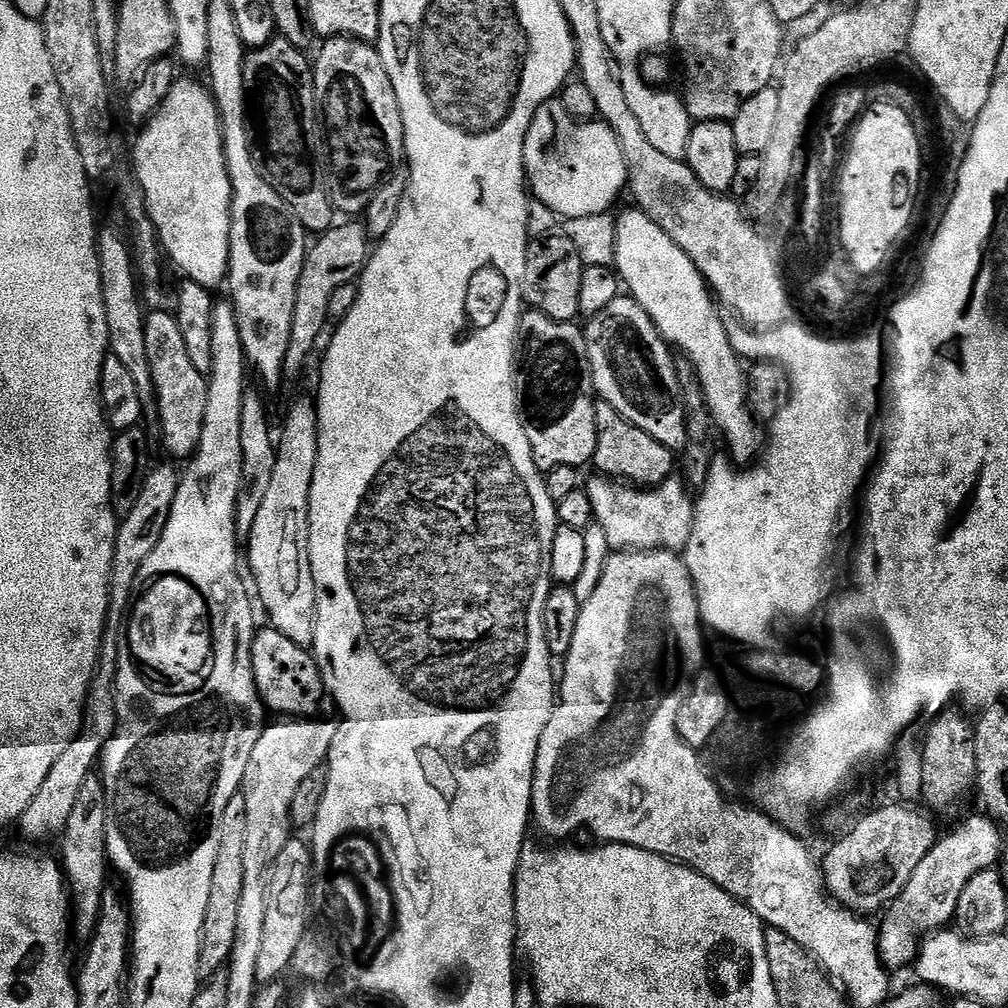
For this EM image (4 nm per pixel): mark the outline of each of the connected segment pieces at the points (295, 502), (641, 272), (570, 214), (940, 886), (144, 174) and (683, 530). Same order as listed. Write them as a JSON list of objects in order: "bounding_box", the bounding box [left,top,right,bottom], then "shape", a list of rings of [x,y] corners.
[{"bounding_box":[246,399,319,649],"shape":[[[311,399],[294,401],[288,408],[288,417],[284,420],[284,433],[278,436],[277,462],[274,463],[270,487],[262,506],[259,507],[258,516],[250,520],[252,532],[246,537],[246,564],[247,567],[248,564],[252,567],[252,576],[256,579],[255,595],[258,597],[259,607],[261,604],[268,615],[267,623],[286,634],[290,642],[307,649],[311,649],[316,629],[316,587],[308,553],[308,507],[314,466],[318,458],[319,433],[315,403]]]},{"bounding_box":[614,206,762,462],"shape":[[[635,206],[629,208],[629,212],[622,213],[614,220],[614,267],[623,287],[630,293],[632,299],[640,303],[642,310],[646,310],[646,314],[650,314],[664,343],[675,349],[679,355],[687,356],[688,361],[695,366],[696,378],[704,390],[704,403],[708,405],[708,415],[711,416],[712,423],[718,432],[720,428],[725,442],[728,443],[727,455],[736,462],[755,461],[762,450],[761,425],[748,409],[746,368],[730,342],[729,327],[720,317],[721,309],[708,287],[708,281],[700,273],[698,266],[694,266],[694,262],[690,262],[690,258],[686,258],[682,246],[678,246],[674,242],[674,238],[670,238],[670,234],[666,234],[666,230],[662,230],[662,226],[658,226],[658,222],[651,220],[648,215]]]},{"bounding_box":[524,98,628,221],"shape":[[[556,98],[538,106],[530,122],[524,143],[524,174],[531,195],[565,221],[603,217],[628,183],[626,158],[622,158],[614,130],[599,118],[578,122]]]},{"bounding_box":[878,814,1004,970],"shape":[[[987,814],[979,815],[966,817],[949,836],[941,835],[937,839],[930,854],[918,862],[910,882],[906,882],[906,890],[902,890],[902,894],[883,913],[884,921],[878,924],[878,939],[880,960],[885,968],[895,970],[907,964],[909,967],[920,951],[922,937],[947,929],[955,921],[958,898],[962,898],[966,882],[970,882],[976,872],[997,867],[996,859],[1004,848],[1001,825]]]},{"bounding_box":[130,79,232,290],"shape":[[[177,79],[175,85],[166,94],[166,100],[155,114],[148,119],[148,123],[139,129],[140,137],[136,140],[132,152],[130,148],[130,164],[136,167],[135,183],[139,184],[144,194],[148,216],[154,222],[156,234],[160,238],[160,246],[165,257],[172,259],[172,264],[181,273],[181,277],[198,282],[198,286],[209,290],[216,290],[216,287],[223,285],[228,278],[228,259],[230,258],[230,222],[232,221],[232,187],[230,186],[230,174],[226,170],[226,158],[222,146],[222,130],[220,129],[220,115],[216,104],[212,101],[212,93],[203,83],[196,80]]]},{"bounding_box":[586,474,696,553],"shape":[[[603,474],[593,477],[586,484],[592,514],[613,549],[683,553],[690,542],[690,530],[696,513],[693,493],[683,479],[669,478],[655,486],[633,486]]]}]

